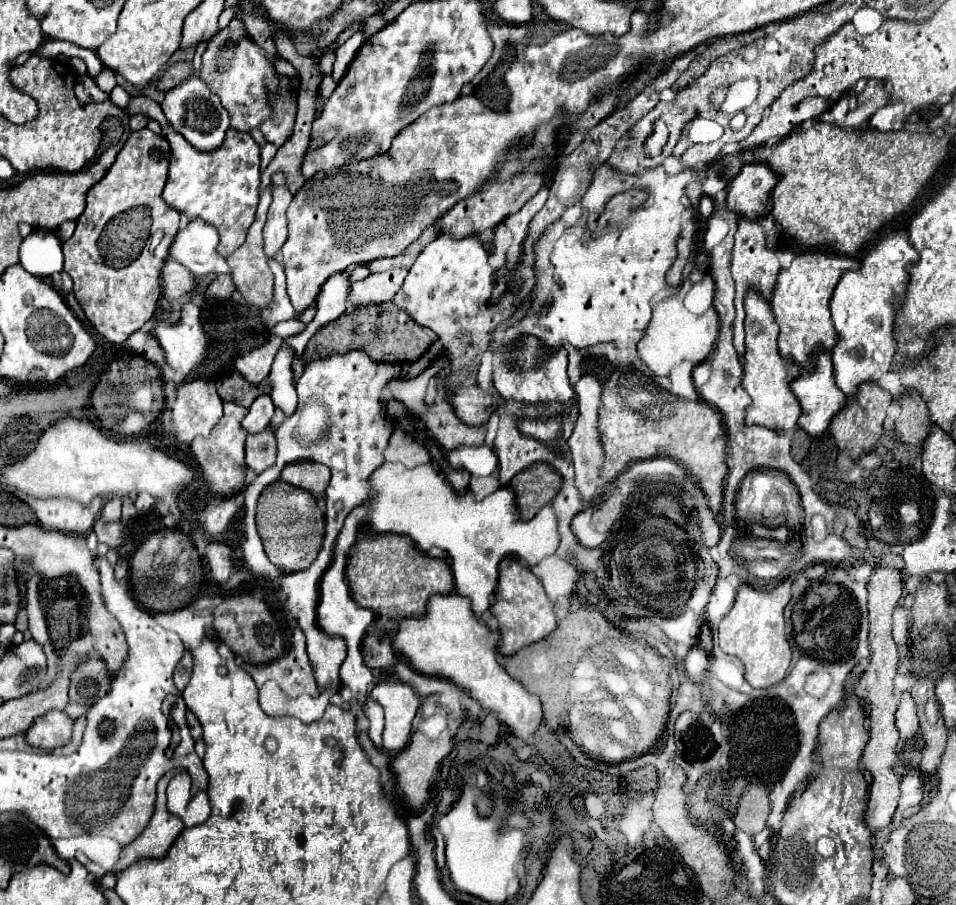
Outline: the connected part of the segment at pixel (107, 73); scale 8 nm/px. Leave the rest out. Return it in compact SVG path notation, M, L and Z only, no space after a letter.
M102 68L102 72L94 78L96 80L96 86L102 90L102 92L106 92L106 94L110 94L112 92L112 80L114 80L114 76L112 76L112 70L110 68Z

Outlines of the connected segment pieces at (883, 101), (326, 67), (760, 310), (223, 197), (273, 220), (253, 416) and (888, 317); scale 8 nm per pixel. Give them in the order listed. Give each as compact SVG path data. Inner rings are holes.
M868 80L864 90L860 94L856 94L858 106L856 110L850 110L844 122L844 128L860 128L862 124L866 124L878 108L886 106L890 102L890 94L886 92L884 84L880 80Z
M336 49L328 50L328 52L320 59L319 66L323 77L330 75L332 72L335 61L335 50Z
M748 292L744 306L746 306L746 322L744 322L746 354L742 360L742 368L744 368L742 384L746 392L752 396L752 404L746 410L746 424L764 426L776 432L792 432L802 414L802 408L800 402L796 402L794 392L790 390L790 382L800 376L800 366L794 362L786 362L786 358L780 356L776 346L778 324L766 300L762 300L762 296L756 292Z
M146 96L132 98L128 104L130 114L146 114L160 122L162 130L166 132L166 138L172 148L170 156L170 172L168 172L168 184L162 192L162 198L166 204L176 208L178 212L186 214L190 220L202 218L204 222L212 224L220 234L218 252L220 256L230 256L236 248L240 248L246 240L248 228L254 222L254 214L258 208L258 196L260 196L260 146L254 142L254 138L248 132L236 132L236 128L228 128L224 144L218 150L212 152L200 152L192 148L180 136L174 132L162 114L162 108L158 102Z
M274 186L274 200L268 210L268 220L264 226L264 254L266 258L274 258L274 254L284 246L288 238L286 224L286 208L292 202L292 194L284 186Z
M262 394L262 396L258 396L258 398L252 402L252 406L248 408L246 418L242 420L242 428L244 428L246 432L250 432L250 434L260 432L260 430L264 430L264 428L270 424L272 414L274 414L272 398L266 396L266 394Z
M896 230L888 232L872 250L866 252L860 270L846 272L842 280L838 282L830 310L832 310L832 320L836 326L836 332L840 336L838 344L832 350L832 362L834 362L834 376L836 376L836 386L846 394L846 396L856 396L858 388L866 382L878 382L890 368L892 368L892 356L896 350L896 340L894 340L894 300L896 296L904 298L904 290L908 284L908 264L916 262L916 250L908 242L908 232L906 230Z

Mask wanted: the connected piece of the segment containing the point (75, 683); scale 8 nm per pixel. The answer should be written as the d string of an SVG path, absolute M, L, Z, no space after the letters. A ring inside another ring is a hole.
M92 656L76 668L70 682L70 702L92 706L98 698L110 692L110 674L106 664Z

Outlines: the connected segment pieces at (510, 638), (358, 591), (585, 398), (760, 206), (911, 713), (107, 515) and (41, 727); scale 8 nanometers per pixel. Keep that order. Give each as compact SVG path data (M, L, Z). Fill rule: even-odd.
M504 558L500 562L500 578L490 612L496 618L502 636L502 646L500 646L502 656L512 656L524 646L540 642L556 630L554 604L548 600L542 582L514 558Z
M364 532L350 550L346 568L350 592L356 604L372 610L376 616L408 618L424 616L426 604L436 594L450 594L454 590L454 576L446 560L428 558L418 552L410 536L398 534L368 534Z
M582 376L576 386L576 418L574 418L574 430L572 436L568 440L570 446L570 454L572 454L572 464L576 468L576 488L580 490L580 494L584 496L584 500L594 502L598 498L598 478L600 478L600 468L604 462L604 450L602 450L602 442L600 442L600 430L598 430L598 408L600 408L600 394L602 394L602 386L594 376Z
M766 162L744 164L740 174L730 182L728 208L746 218L766 216L774 184L778 184L778 174Z
M904 694L898 704L896 728L900 732L902 742L916 742L916 734L920 732L920 726L918 726L918 716L916 716L916 702L908 694Z
M118 498L112 500L110 504L106 504L106 506L102 508L104 520L108 520L108 522L118 522L118 520L120 520L120 506L122 506L122 502L120 502Z
M52 710L40 716L40 720L32 724L32 728L26 732L26 740L34 748L54 750L70 740L70 732L72 732L72 720L68 718L68 714Z

